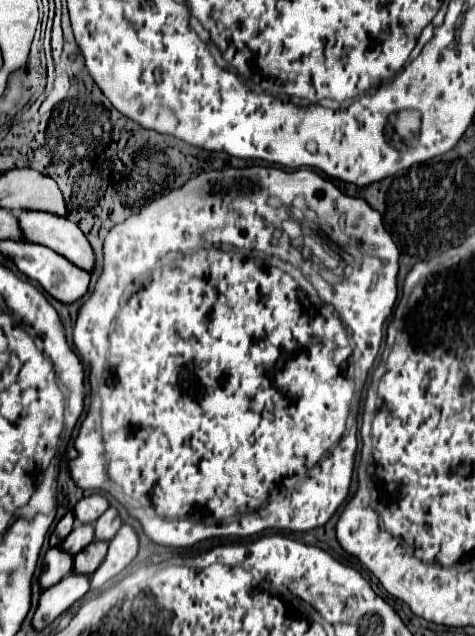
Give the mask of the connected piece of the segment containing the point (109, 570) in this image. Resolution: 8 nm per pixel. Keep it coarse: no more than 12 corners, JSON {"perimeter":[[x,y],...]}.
{"perimeter":[[129,524],[111,540],[103,564],[91,574],[91,588],[117,576],[139,550]]}

